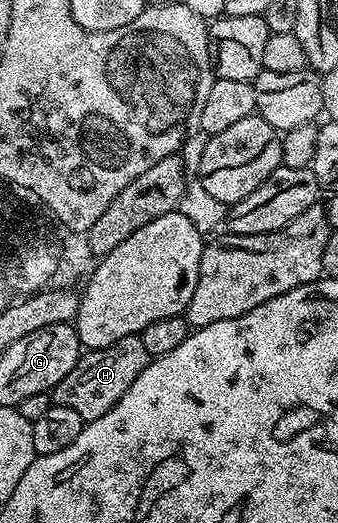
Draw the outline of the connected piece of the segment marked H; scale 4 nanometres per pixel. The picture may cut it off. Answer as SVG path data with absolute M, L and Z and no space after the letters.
M140 335L125 336L125 340L117 340L117 344L109 344L105 348L87 350L80 353L77 364L65 380L57 383L51 391L51 400L54 405L68 406L77 412L77 416L83 418L84 423L97 420L105 416L129 392L129 384L145 372L145 368L151 363L152 356L145 352L145 344Z

